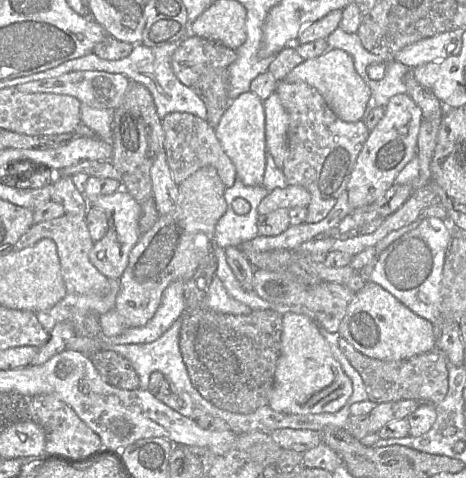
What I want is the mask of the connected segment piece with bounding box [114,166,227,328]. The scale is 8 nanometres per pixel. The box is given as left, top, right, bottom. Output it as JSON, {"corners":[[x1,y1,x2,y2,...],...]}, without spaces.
{"corners":[[214,167,200,168,178,185,176,208,160,216,154,226,141,235,119,278,120,291,114,307,128,328,146,325,157,311,168,285,177,280,186,283,205,254,213,248,216,225,227,209,225,190,226,186]]}

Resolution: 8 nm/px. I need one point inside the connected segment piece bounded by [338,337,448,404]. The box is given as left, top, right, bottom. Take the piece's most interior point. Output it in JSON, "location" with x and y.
{"location":[424,377]}

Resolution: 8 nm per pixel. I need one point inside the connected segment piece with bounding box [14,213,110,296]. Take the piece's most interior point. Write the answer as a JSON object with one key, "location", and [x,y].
{"location":[70,233]}

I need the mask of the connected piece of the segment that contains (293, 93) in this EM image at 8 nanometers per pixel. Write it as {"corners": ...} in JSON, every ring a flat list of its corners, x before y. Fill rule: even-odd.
{"corners":[[278,81,275,91,289,116,289,153,283,172,289,185,306,188,311,200,304,223,317,223,332,210,347,184,370,131,363,121,344,122,330,109,322,95,305,82]]}

